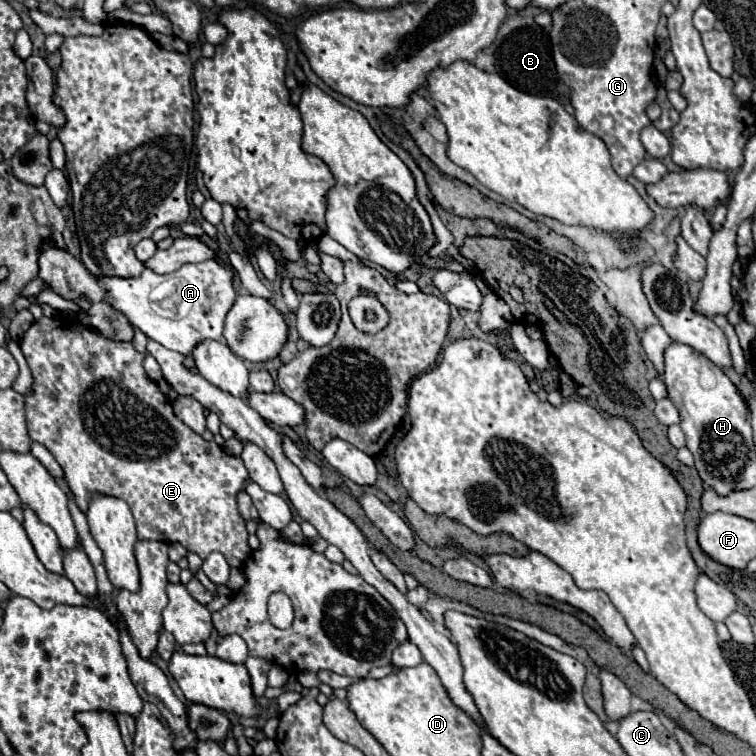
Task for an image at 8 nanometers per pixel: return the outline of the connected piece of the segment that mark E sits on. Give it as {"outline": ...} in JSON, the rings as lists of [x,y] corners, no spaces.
{"outline":[[[41,317],[39,321],[35,321],[25,331],[25,335],[21,337],[19,345],[23,349],[23,355],[25,355],[27,363],[29,363],[31,373],[33,373],[33,379],[35,379],[33,393],[25,397],[25,411],[27,411],[27,429],[29,429],[29,435],[31,435],[31,439],[35,443],[41,443],[43,447],[47,447],[49,453],[55,457],[55,461],[61,465],[63,479],[65,479],[67,487],[71,489],[77,507],[83,513],[87,513],[89,503],[91,503],[91,499],[93,499],[95,493],[123,499],[131,507],[131,513],[133,513],[133,517],[137,521],[137,533],[139,533],[139,539],[141,541],[181,543],[187,551],[197,553],[201,559],[205,559],[213,551],[219,551],[219,553],[225,555],[225,559],[229,561],[231,567],[243,567],[245,559],[251,555],[251,547],[247,543],[249,533],[245,529],[245,519],[239,515],[239,509],[237,509],[237,493],[247,487],[249,473],[247,473],[247,469],[245,469],[245,465],[243,465],[243,461],[239,457],[227,455],[215,441],[205,441],[201,435],[193,433],[181,419],[177,419],[173,415],[173,409],[171,409],[169,399],[159,391],[159,387],[143,371],[143,357],[145,357],[143,353],[135,351],[135,347],[131,343],[109,341],[109,339],[101,337],[99,333],[93,333],[91,329],[85,329],[75,319],[71,319],[71,329],[69,329],[67,325],[61,323],[61,319],[55,319],[55,317]]]}

